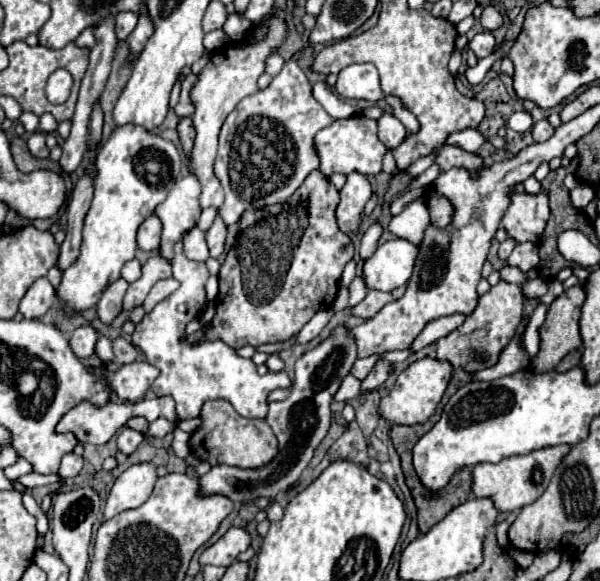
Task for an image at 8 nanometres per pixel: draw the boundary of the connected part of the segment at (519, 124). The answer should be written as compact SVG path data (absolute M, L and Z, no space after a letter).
M523 110L513 113L508 120L508 127L515 131L526 131L533 125L533 120L529 112Z

